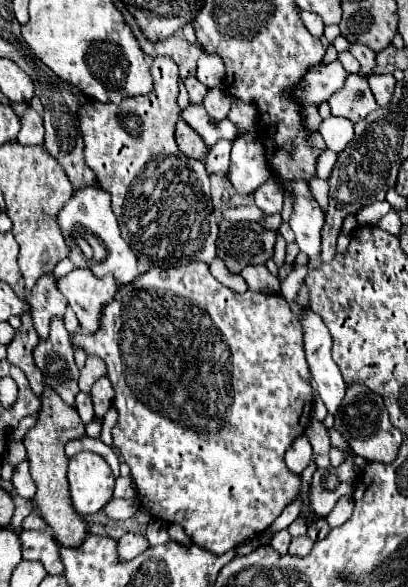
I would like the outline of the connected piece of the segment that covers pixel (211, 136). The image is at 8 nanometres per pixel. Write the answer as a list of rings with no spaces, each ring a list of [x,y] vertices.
[[[188,105],[184,111],[182,111],[182,119],[204,139],[204,143],[208,147],[212,147],[216,141],[220,139],[228,139],[228,141],[234,141],[238,137],[238,127],[230,121],[230,119],[224,119],[224,121],[214,121],[202,105]]]

